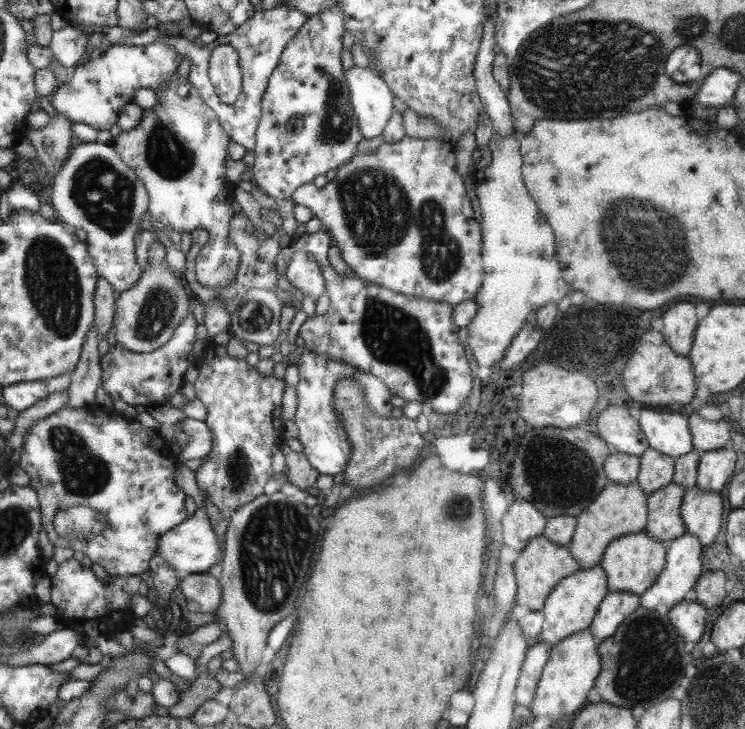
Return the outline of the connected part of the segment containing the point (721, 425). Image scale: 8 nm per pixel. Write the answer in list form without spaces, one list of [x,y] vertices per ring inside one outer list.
[[[686,416],[690,424],[693,447],[697,452],[707,452],[723,448],[729,440],[729,426],[725,422],[708,421],[700,416]]]

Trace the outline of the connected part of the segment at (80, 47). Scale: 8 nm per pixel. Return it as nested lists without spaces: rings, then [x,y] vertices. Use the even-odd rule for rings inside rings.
[[[68,24],[66,28],[52,32],[51,42],[47,48],[57,63],[67,70],[72,70],[81,55],[86,53],[87,39],[85,33]]]

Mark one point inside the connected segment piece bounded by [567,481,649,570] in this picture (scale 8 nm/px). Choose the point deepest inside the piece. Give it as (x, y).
(620, 509)

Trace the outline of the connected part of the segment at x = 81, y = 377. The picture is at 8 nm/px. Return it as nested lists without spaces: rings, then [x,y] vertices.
[[[92,323],[82,344],[82,354],[71,371],[71,384],[67,387],[67,402],[63,404],[65,409],[80,409],[94,402],[93,394],[101,384],[97,342],[97,330],[95,330],[95,324]]]

